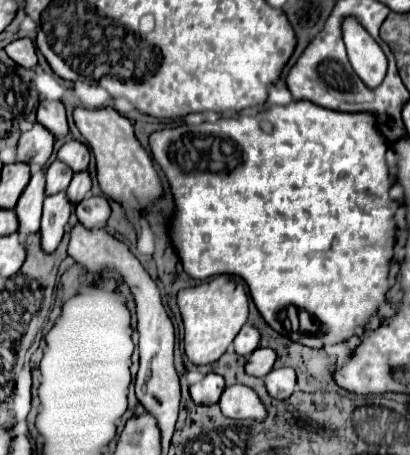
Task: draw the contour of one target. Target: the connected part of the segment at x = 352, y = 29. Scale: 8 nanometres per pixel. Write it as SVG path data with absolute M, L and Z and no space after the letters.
M352 16L344 20L344 44L354 72L364 84L368 84L368 88L376 88L386 74L386 56L374 38L362 28L362 24L356 24Z

